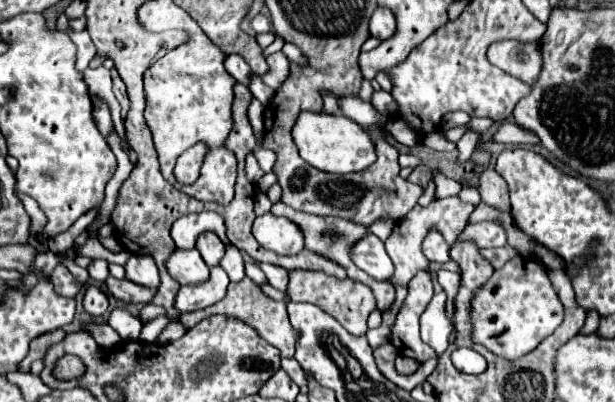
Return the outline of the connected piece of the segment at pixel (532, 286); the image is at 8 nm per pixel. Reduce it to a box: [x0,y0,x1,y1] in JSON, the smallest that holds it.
[471,254,563,360]

